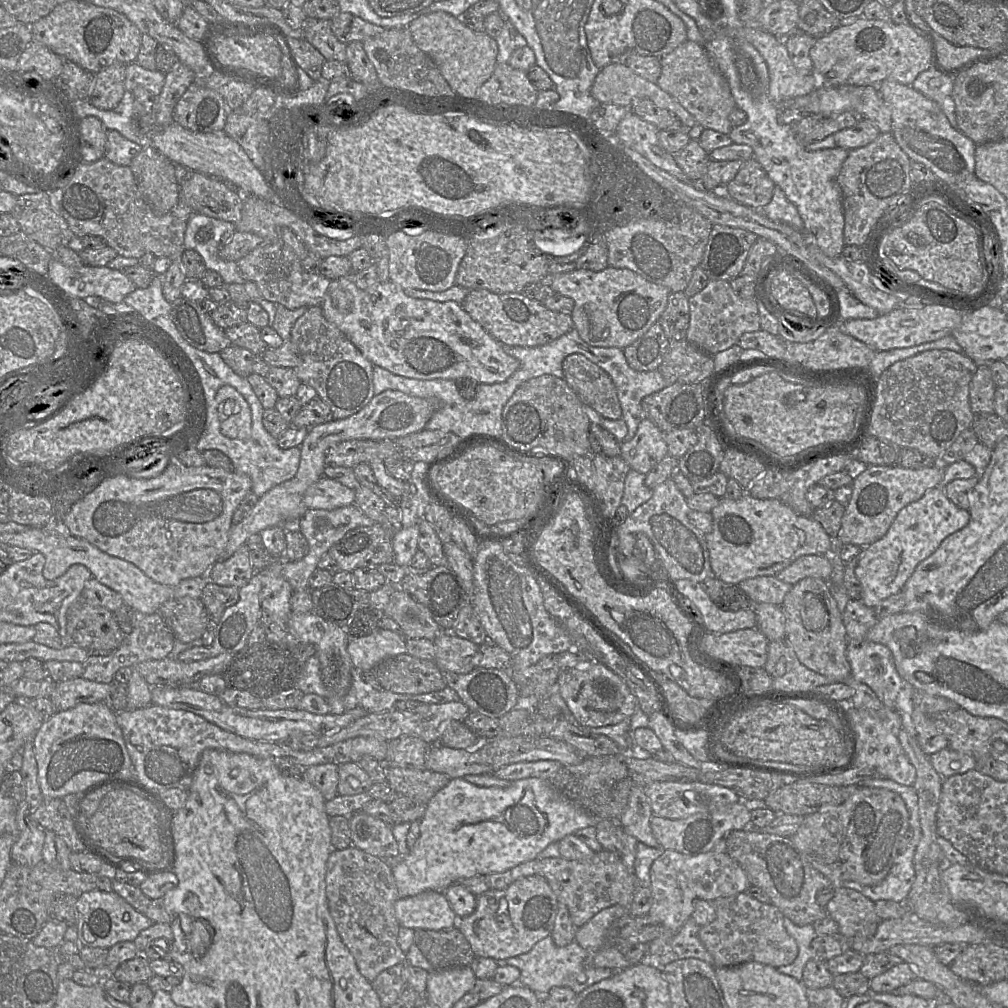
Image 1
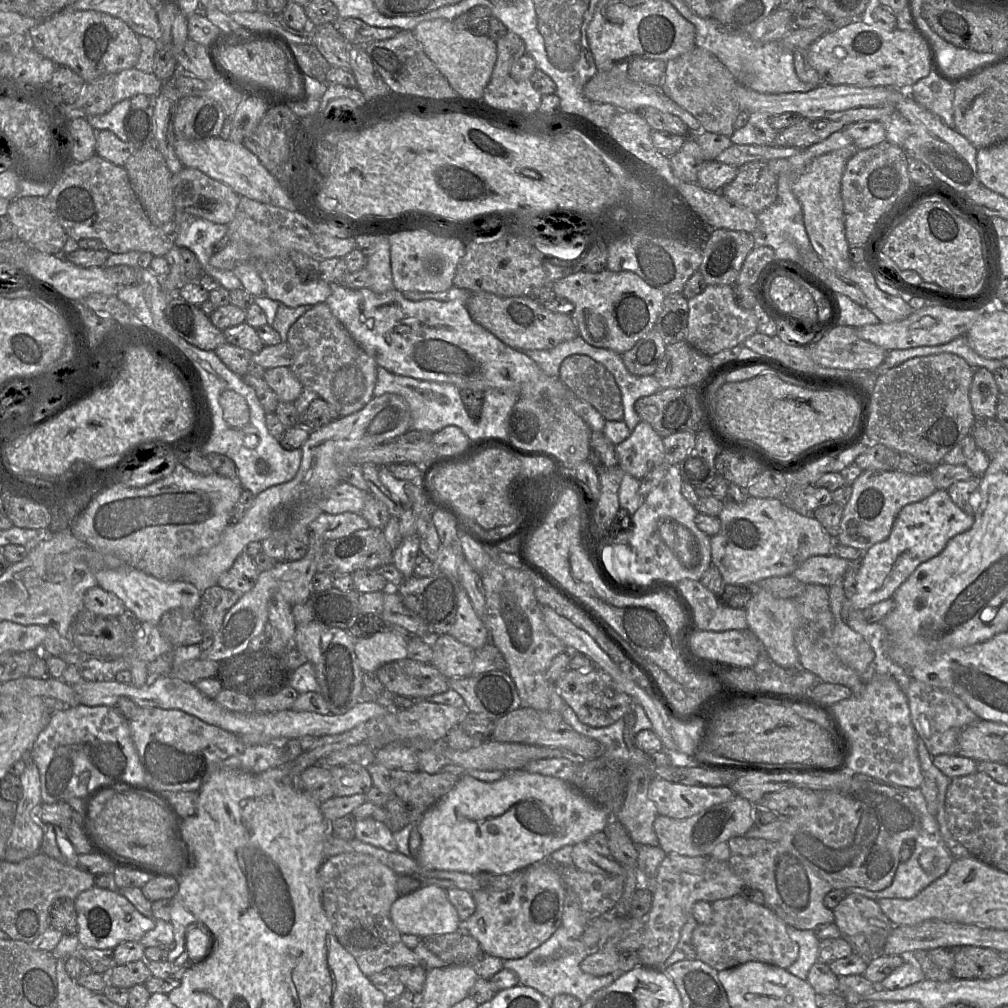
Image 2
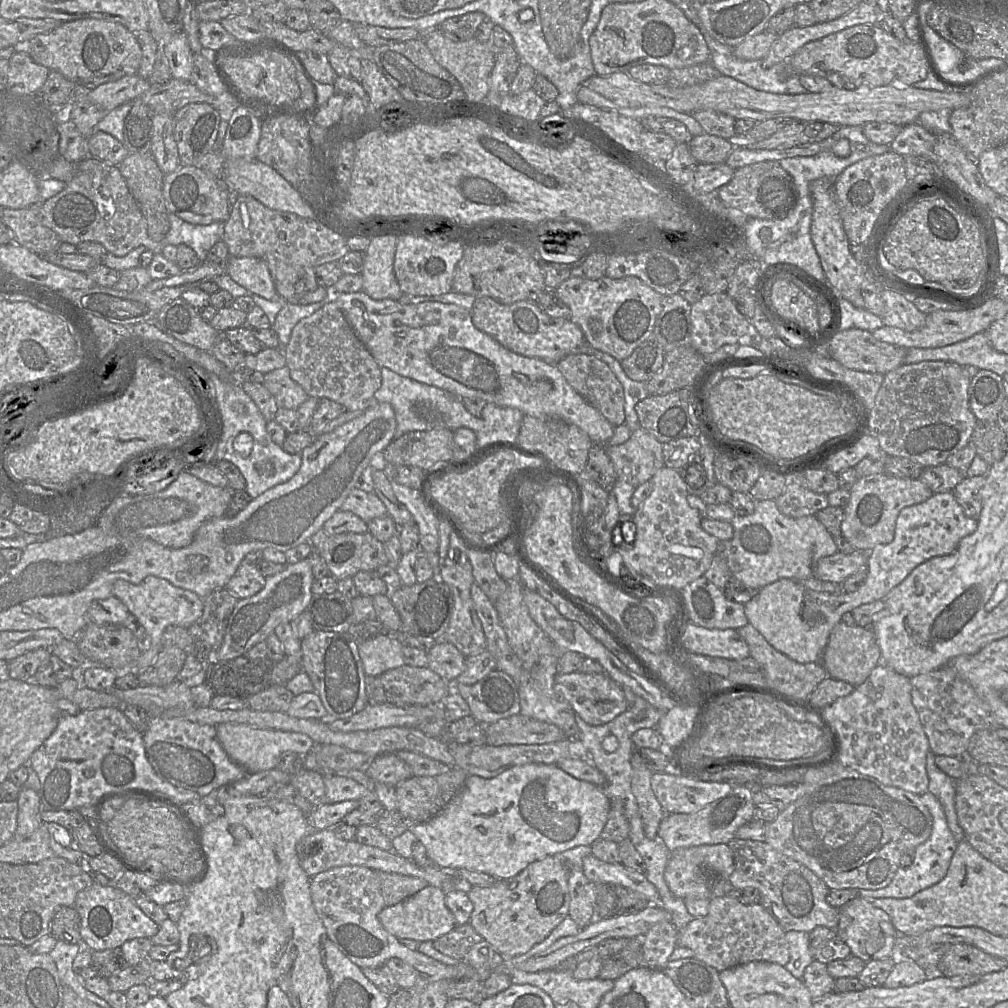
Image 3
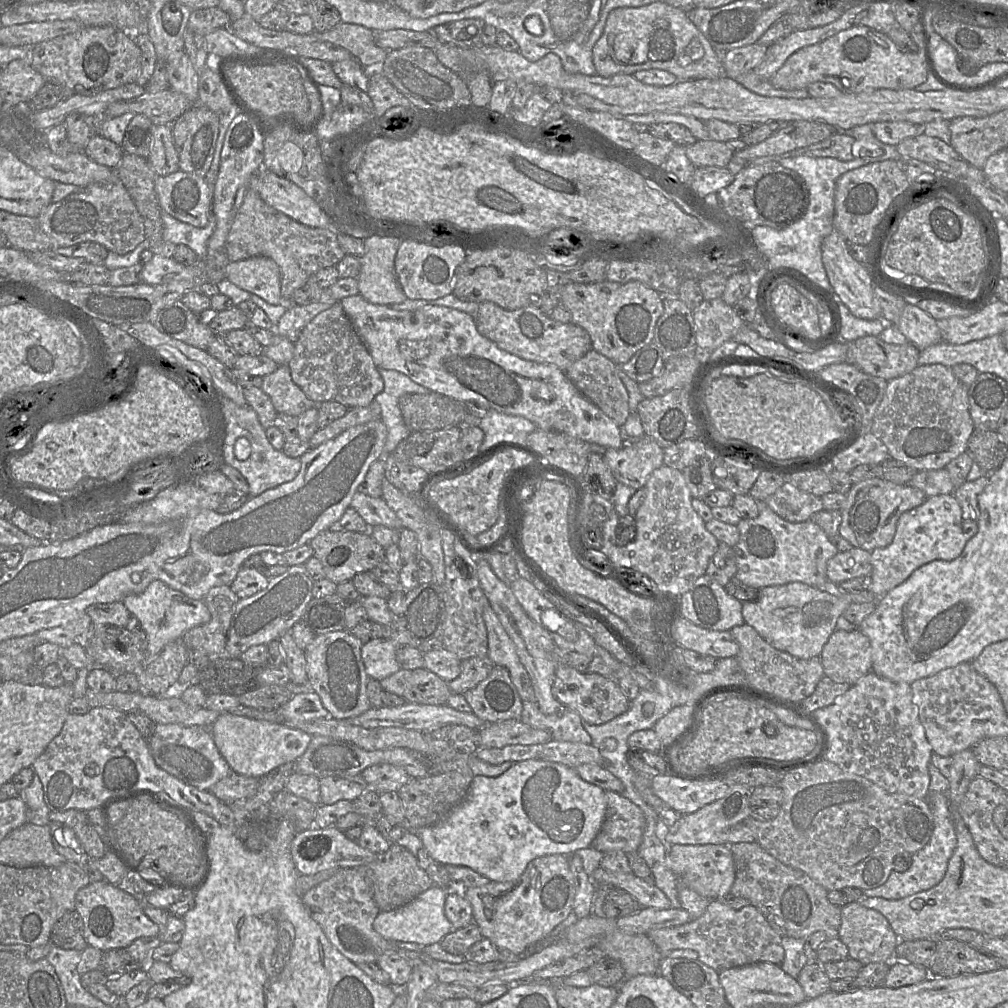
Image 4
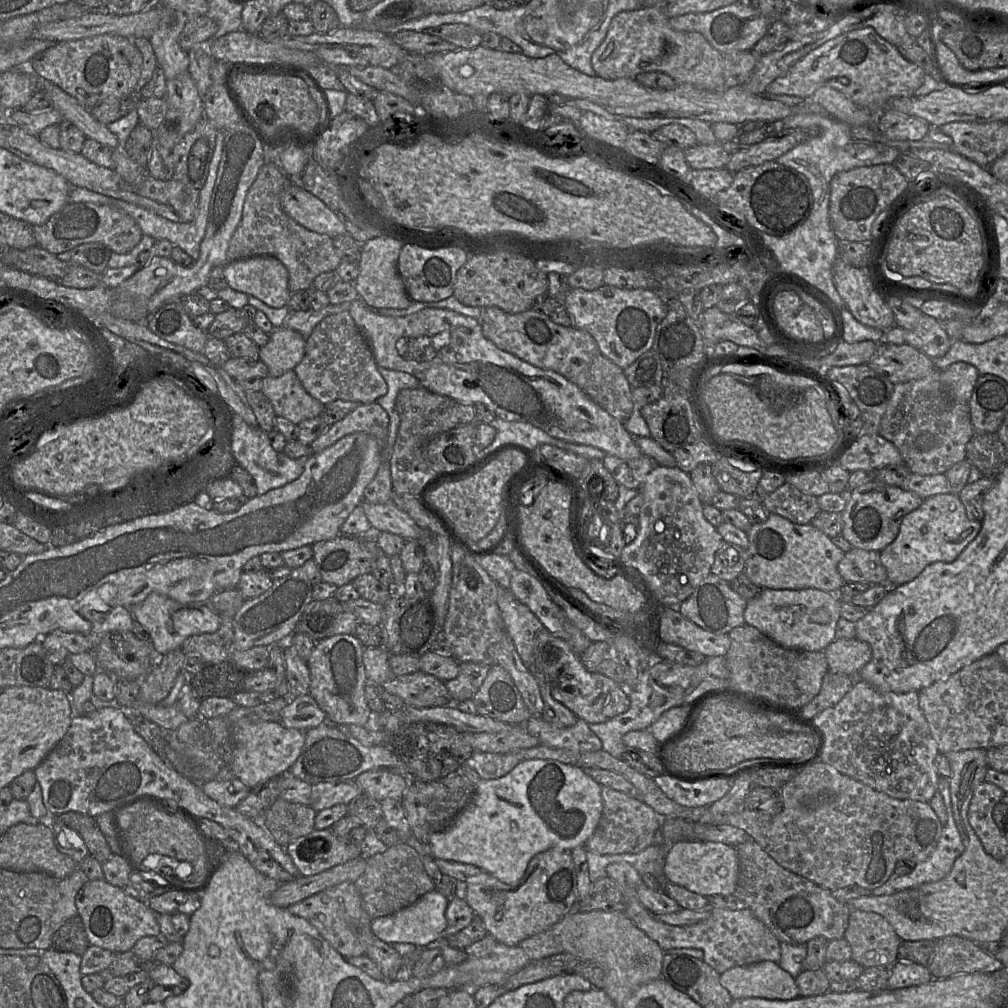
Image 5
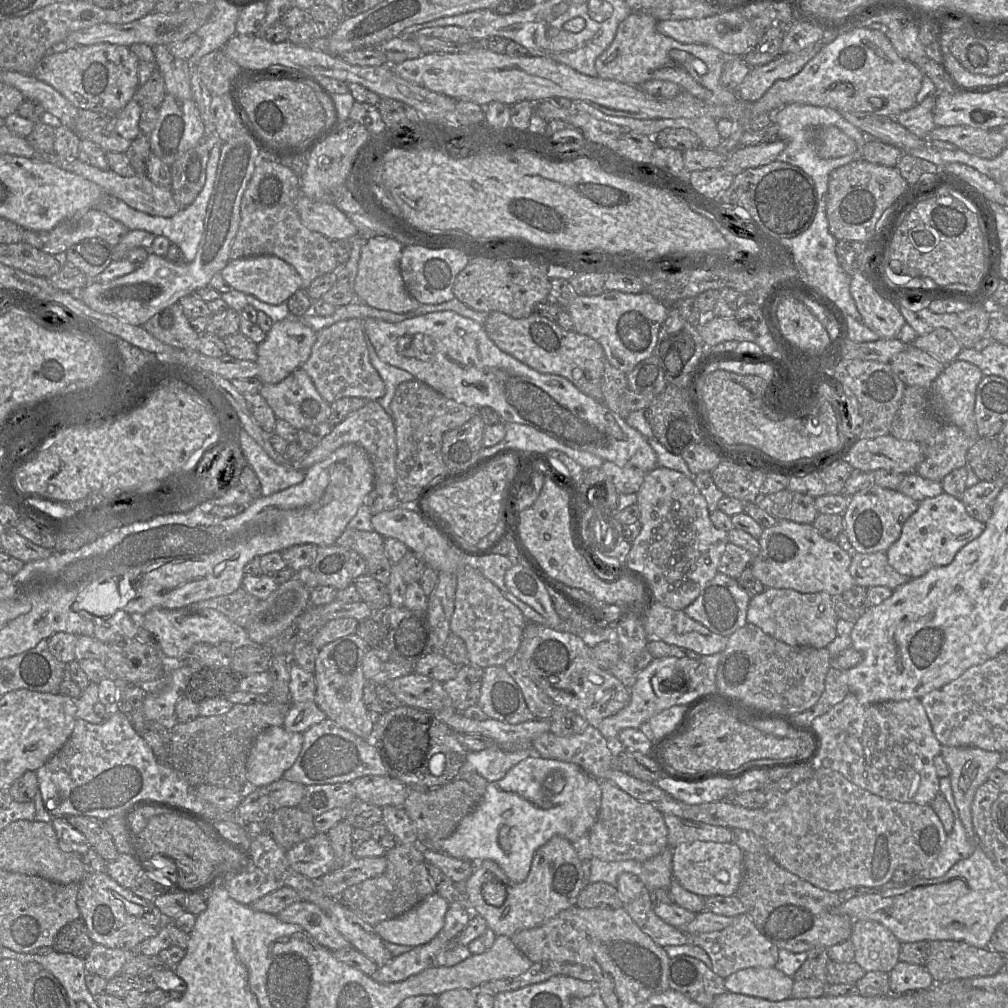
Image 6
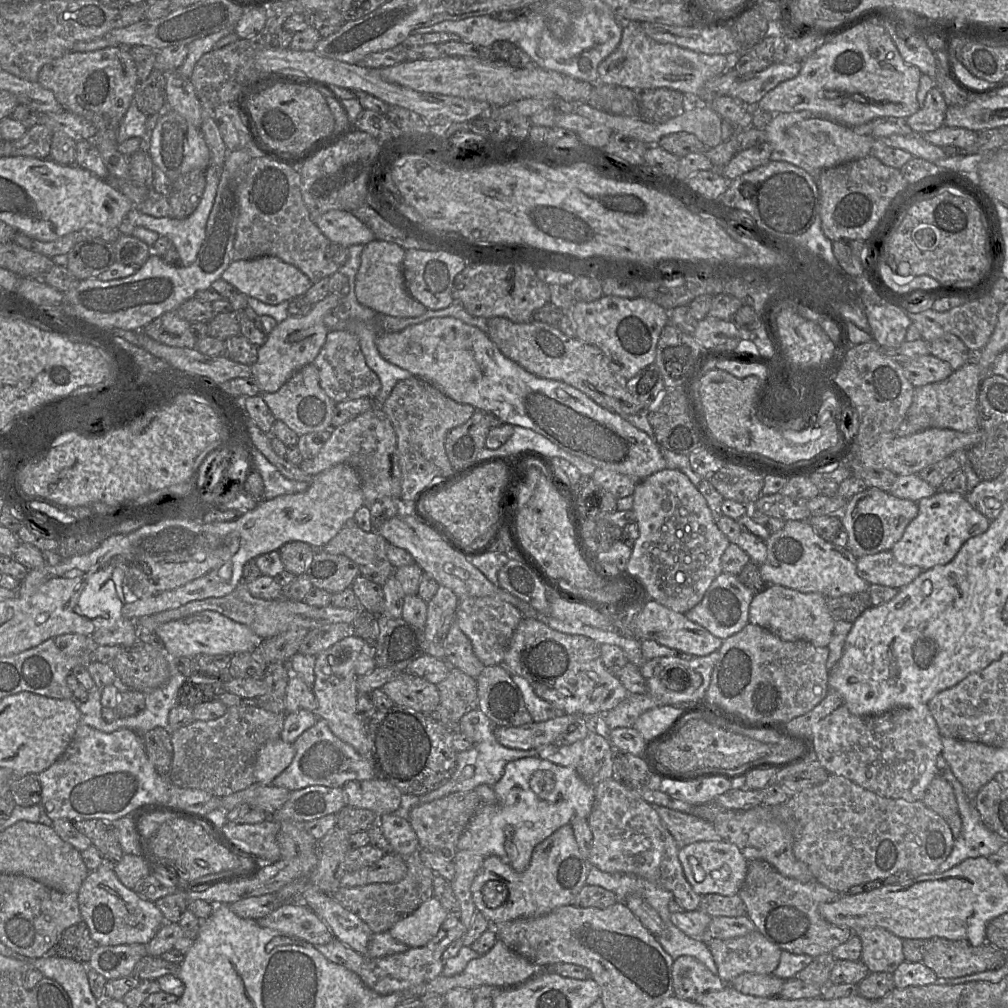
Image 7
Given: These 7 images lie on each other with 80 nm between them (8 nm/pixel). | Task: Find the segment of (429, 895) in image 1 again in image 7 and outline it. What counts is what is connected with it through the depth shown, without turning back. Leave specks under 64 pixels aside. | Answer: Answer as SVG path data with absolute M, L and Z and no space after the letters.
M431 897L409 916L396 922L388 932L410 948L421 947L436 936L448 915L440 902Z

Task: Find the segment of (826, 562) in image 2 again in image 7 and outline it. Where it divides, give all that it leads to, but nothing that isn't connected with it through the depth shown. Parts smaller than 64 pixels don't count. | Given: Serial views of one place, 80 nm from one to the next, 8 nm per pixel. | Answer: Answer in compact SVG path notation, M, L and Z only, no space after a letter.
M890 550L856 558L857 574L869 584L901 589L923 572L917 566L900 564Z

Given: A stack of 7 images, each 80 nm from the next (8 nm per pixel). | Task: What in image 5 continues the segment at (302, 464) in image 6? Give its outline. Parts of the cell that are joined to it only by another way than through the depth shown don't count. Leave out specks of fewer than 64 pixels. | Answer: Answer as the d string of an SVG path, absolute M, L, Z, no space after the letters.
M376 402L359 405L342 420L327 428L323 434L310 444L312 454L318 454L346 435L364 432L373 436L379 442L383 461L383 459L387 459L385 458L385 441L388 436L388 428L388 414Z

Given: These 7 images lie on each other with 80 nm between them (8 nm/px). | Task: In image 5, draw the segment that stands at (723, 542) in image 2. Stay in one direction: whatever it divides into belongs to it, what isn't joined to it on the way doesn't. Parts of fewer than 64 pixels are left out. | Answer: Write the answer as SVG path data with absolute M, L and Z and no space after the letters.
M773 513L763 523L752 524L747 531L749 545L746 548L744 574L750 581L760 588L800 590L816 588L828 592L838 593L844 585L844 580L837 570L837 566L845 553L838 548L825 533L812 523L799 525Z

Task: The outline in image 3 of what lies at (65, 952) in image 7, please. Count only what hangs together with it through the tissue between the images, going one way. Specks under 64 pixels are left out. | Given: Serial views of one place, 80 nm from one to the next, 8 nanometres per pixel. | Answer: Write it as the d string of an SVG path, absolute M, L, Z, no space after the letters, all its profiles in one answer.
M74 906L56 908L50 921L50 935L67 944L82 944L81 918Z

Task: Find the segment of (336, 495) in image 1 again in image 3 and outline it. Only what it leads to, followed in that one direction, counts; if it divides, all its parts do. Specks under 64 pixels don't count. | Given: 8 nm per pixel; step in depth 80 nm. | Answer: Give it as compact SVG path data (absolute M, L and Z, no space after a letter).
M357 488L351 490L340 510L354 513L365 523L388 515L386 506L374 492L365 492Z

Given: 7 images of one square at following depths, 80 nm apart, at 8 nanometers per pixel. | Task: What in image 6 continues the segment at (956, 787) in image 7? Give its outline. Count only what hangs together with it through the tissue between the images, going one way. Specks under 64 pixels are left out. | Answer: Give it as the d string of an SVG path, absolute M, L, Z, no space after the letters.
M950 777L940 778L940 793L947 800L953 815L954 825L947 835L945 848L938 858L926 869L915 874L914 879L934 879L944 876L957 862L969 858L975 849L975 843L969 840L965 828L959 818L955 805Z

